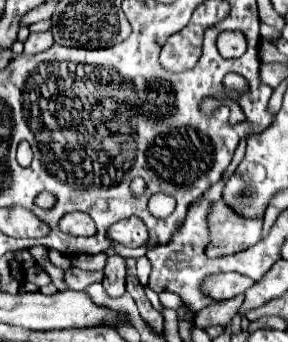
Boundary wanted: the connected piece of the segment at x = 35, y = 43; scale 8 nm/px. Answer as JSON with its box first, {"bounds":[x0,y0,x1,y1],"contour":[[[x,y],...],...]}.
{"bounds":[24,32,52,54],"contour":[[[30,32],[28,40],[24,42],[24,54],[38,54],[52,46],[52,34],[50,32]]]}

